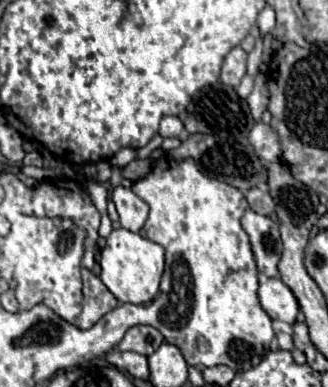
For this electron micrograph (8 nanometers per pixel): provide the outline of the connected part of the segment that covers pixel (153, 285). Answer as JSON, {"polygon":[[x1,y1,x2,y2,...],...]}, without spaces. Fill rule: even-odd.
{"polygon":[[126,228,112,230,106,238,106,246,100,254,102,274,100,280,104,286,118,298,118,302,130,304,146,304,150,302,160,290,160,278,164,272,164,248,140,234,128,232]]}

